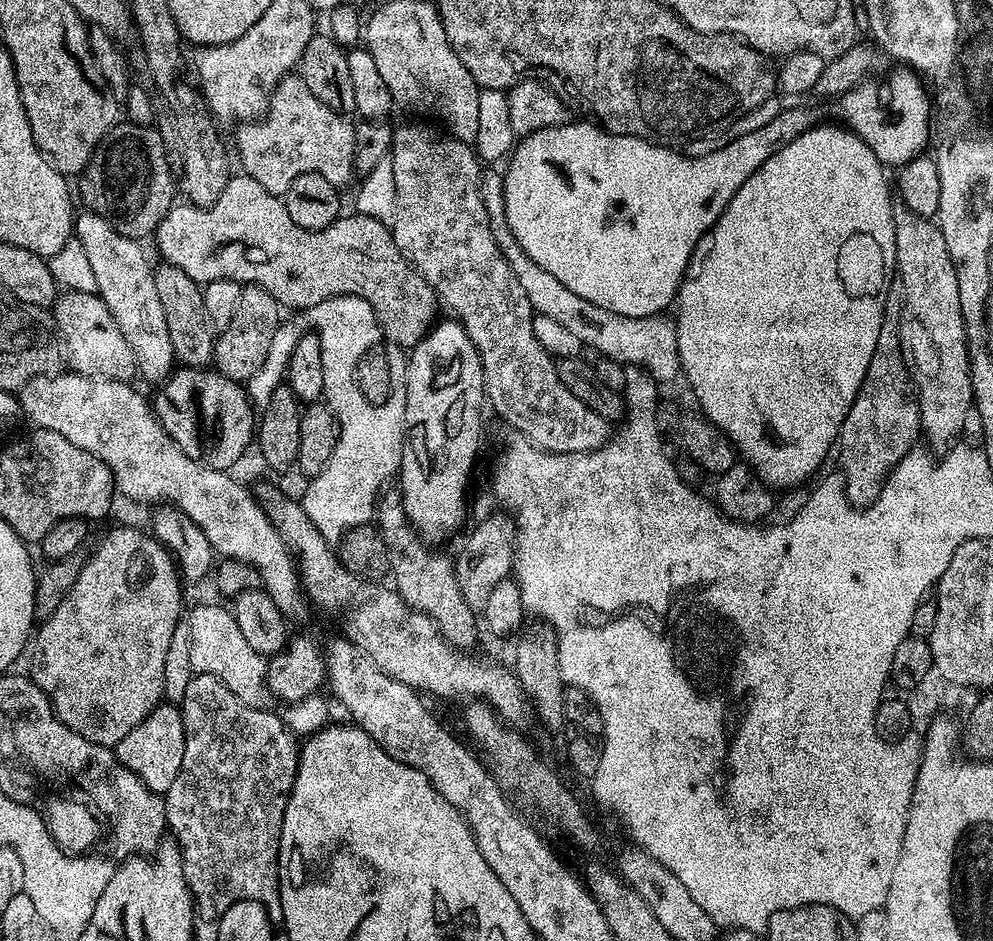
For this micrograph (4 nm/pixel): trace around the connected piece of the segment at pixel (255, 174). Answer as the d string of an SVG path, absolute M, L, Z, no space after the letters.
M298 74L283 76L268 99L265 115L245 123L236 136L243 175L262 182L266 190L283 197L298 174L322 174L326 182L343 189L354 177L354 134L356 129L347 115L330 110L310 94Z

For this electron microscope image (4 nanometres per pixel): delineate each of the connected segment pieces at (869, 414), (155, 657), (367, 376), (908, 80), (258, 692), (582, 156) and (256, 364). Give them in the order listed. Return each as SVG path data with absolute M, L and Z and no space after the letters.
M882 334L876 343L876 352L870 358L866 378L850 410L844 415L838 437L838 472L843 479L848 501L854 505L873 504L883 490L889 472L907 452L913 451L915 444L912 443L915 442L916 436L918 440L920 413L910 399L905 376L906 369L904 359L900 356L899 339L895 335Z
M136 528L114 529L97 546L96 553L83 561L77 581L74 582L66 596L62 598L58 610L55 610L54 614L50 614L35 629L34 639L30 644L30 656L32 652L31 680L47 694L52 709L56 712L56 717L66 726L70 726L70 730L82 734L82 738L86 738L92 744L114 746L118 742L122 742L122 738L126 738L126 734L130 734L130 730L134 730L134 726L138 726L138 722L145 720L164 700L164 679L162 674L166 670L166 652L170 650L170 640L174 638L174 630L182 623L182 613L185 611L184 596L180 593L182 577L171 552L155 536L147 531L144 532L139 532Z
M335 296L326 302L318 302L318 306L307 309L308 316L307 327L315 332L316 336L322 342L322 370L324 371L324 394L323 399L326 401L328 409L336 416L336 423L340 425L340 436L336 440L334 446L334 454L330 454L330 462L319 472L318 475L311 477L307 481L308 489L304 492L302 503L306 514L310 518L310 522L314 522L314 526L322 534L322 538L326 538L329 542L338 542L350 531L354 526L369 523L373 519L378 497L381 495L384 483L388 479L395 477L400 471L400 463L402 462L402 450L404 449L404 423L406 422L406 378L408 377L408 365L406 363L405 353L396 344L391 344L384 337L384 331L380 329L378 318L374 314L374 310L370 306L370 302L366 302L361 296Z
M900 66L879 84L876 78L867 78L856 84L848 92L843 92L835 101L836 112L840 115L839 123L853 132L863 144L868 147L881 165L899 166L908 160L913 160L915 156L921 155L928 144L928 128L930 132L930 121L934 116L934 104L930 99L929 89L923 80L915 72Z
M200 604L192 613L190 612L187 613L186 622L190 626L190 662L193 673L214 674L244 704L263 705L264 696L266 697L268 660L257 654L246 643L246 638L242 638L242 630L238 630L238 622L232 617L231 611L227 607L219 608L216 604Z
M788 108L782 112L782 118L774 120L767 127L753 132L736 142L733 148L724 146L716 148L713 152L708 152L705 156L683 156L683 151L672 146L665 146L660 142L641 140L638 136L619 136L613 132L607 132L595 122L589 124L576 124L569 122L562 126L554 126L546 130L532 132L529 136L523 137L512 148L507 157L508 168L503 169L504 173L504 201L506 202L506 222L513 232L514 238L542 270L547 270L549 274L554 274L562 286L569 290L574 290L574 294L579 294L581 298L586 298L586 302L594 302L594 306L602 306L602 310L610 310L614 314L622 314L626 318L646 318L647 316L661 315L665 310L673 307L676 293L680 291L680 283L684 281L684 271L688 268L688 261L692 259L692 251L700 245L700 241L707 237L712 227L716 225L716 220L722 214L722 210L730 202L730 198L754 174L754 170L760 166L766 158L780 147L785 141L792 140L795 136L800 136L810 128L817 127L821 123L822 117L816 108Z
M246 284L239 289L240 297L232 308L232 317L224 329L219 329L212 346L212 359L215 371L220 375L246 382L266 362L266 354L270 354L270 342L274 342L274 334L282 323L282 306L268 291L257 284Z

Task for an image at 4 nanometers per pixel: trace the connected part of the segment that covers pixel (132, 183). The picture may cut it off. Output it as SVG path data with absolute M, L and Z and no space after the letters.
M121 123L96 147L90 162L78 177L80 196L84 199L83 207L96 212L103 220L110 222L110 226L114 230L118 230L118 234L129 236L130 239L137 242L143 241L143 236L151 237L157 226L160 225L161 213L156 212L156 208L163 209L173 203L172 168L168 165L167 158L154 145L148 144L152 140L152 136L148 132L151 131L145 130L139 124Z

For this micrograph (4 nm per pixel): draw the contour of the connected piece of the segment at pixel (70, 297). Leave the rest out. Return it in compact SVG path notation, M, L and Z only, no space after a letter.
M61 291L54 305L54 319L59 339L66 349L67 363L68 360L72 363L69 364L71 371L81 376L125 382L137 375L134 350L130 350L130 342L122 338L122 330L118 330L114 314L110 314L106 302L96 292Z

